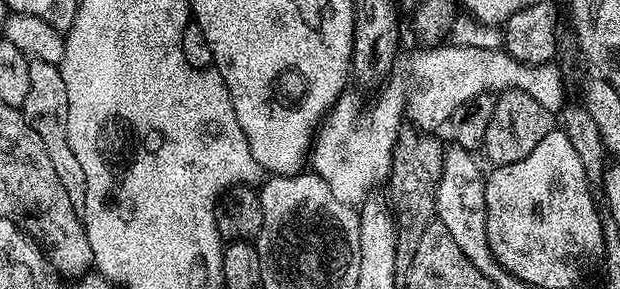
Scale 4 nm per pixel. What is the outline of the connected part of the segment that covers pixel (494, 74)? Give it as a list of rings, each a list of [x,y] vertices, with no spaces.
[[[452,42],[443,46],[424,46],[419,50],[421,52],[412,52],[409,56],[397,56],[392,75],[379,89],[381,92],[376,105],[361,124],[360,100],[352,90],[345,90],[320,121],[320,127],[312,138],[310,168],[322,178],[322,182],[326,182],[326,186],[330,186],[338,202],[359,206],[375,193],[372,191],[379,184],[381,187],[387,181],[397,141],[392,132],[401,131],[400,123],[407,108],[420,124],[447,125],[458,106],[471,104],[477,96],[485,93],[499,94],[511,88],[530,94],[534,102],[554,114],[565,107],[564,80],[555,63],[520,64],[500,48],[475,48]]]

